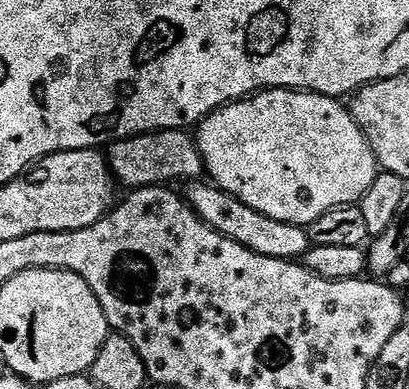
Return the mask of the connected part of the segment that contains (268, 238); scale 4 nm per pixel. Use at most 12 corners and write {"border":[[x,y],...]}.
{"border":[[210,181],[184,198],[212,229],[273,259],[298,261],[310,232],[272,221]]}

